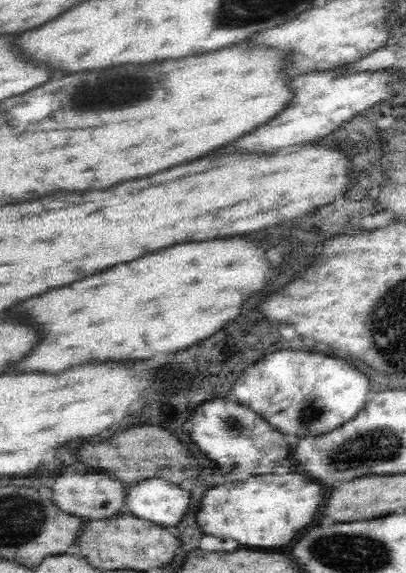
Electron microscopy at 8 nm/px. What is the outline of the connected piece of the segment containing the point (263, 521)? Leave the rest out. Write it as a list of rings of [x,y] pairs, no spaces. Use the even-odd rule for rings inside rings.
[[[252,475],[244,481],[206,489],[200,497],[194,523],[198,531],[220,541],[234,539],[248,547],[280,547],[288,545],[296,537],[296,531],[316,517],[322,499],[322,489],[302,475]]]

